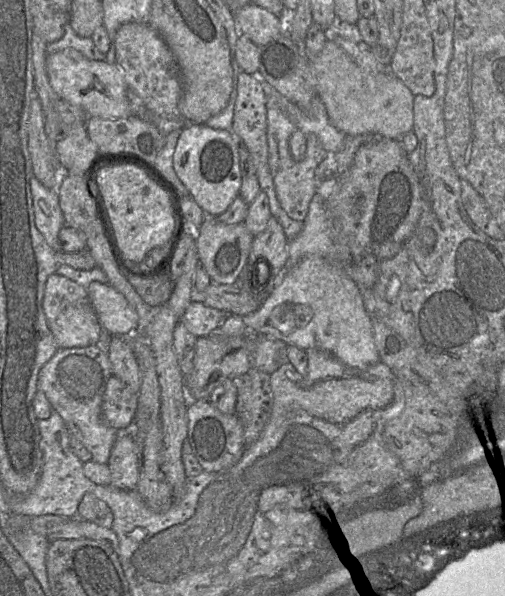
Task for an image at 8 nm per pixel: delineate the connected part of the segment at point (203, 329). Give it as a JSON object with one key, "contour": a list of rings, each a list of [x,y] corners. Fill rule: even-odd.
{"contour":[[[191,302],[180,319],[187,330],[196,338],[216,335],[217,330],[229,314],[210,308],[201,302]]]}

